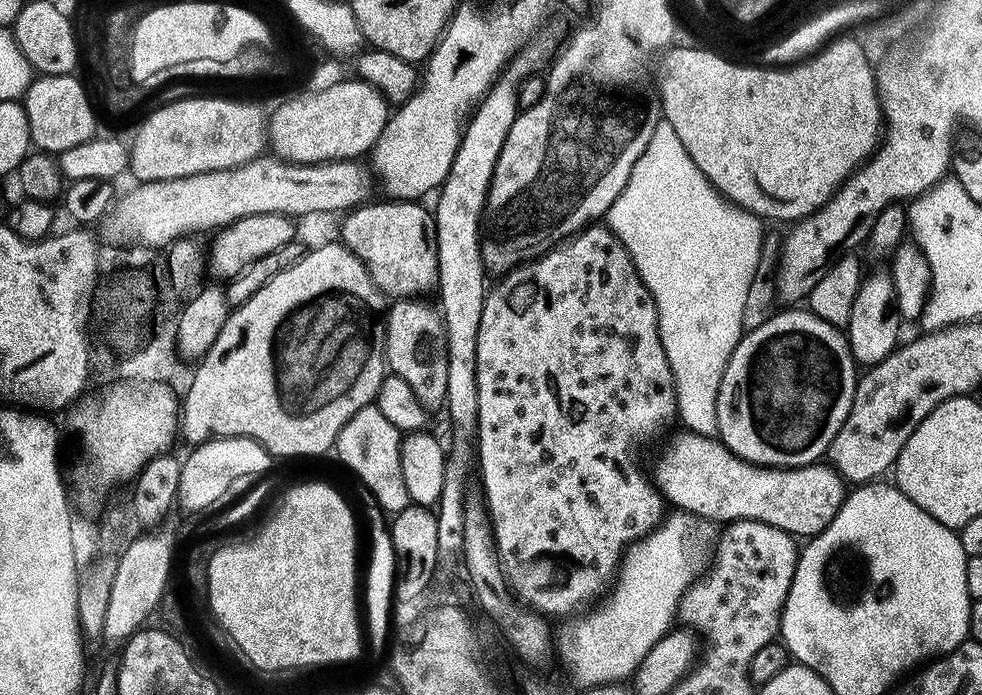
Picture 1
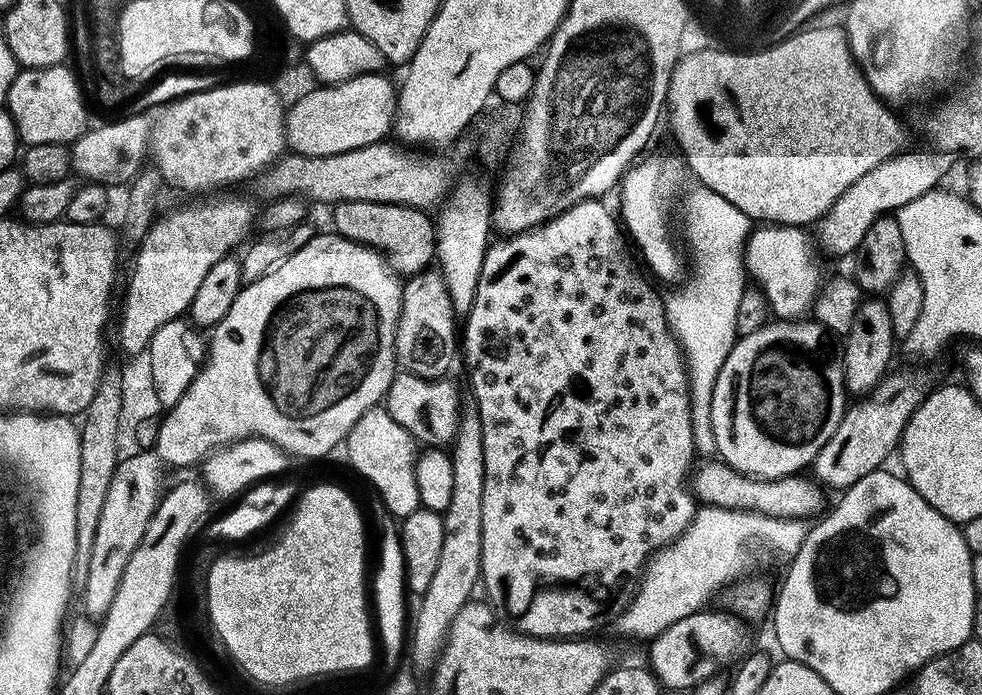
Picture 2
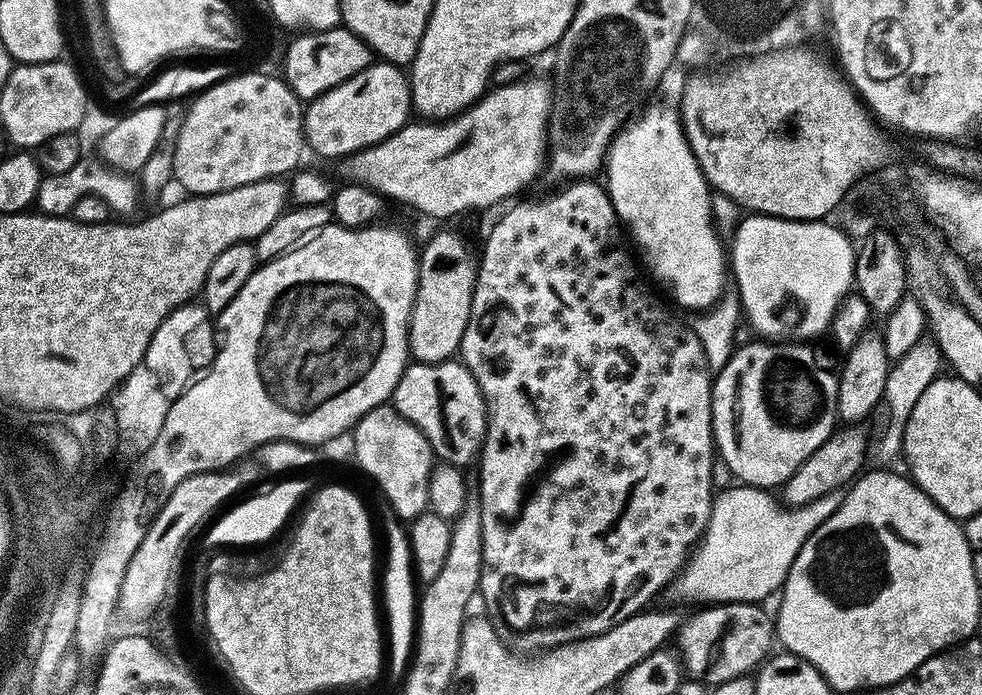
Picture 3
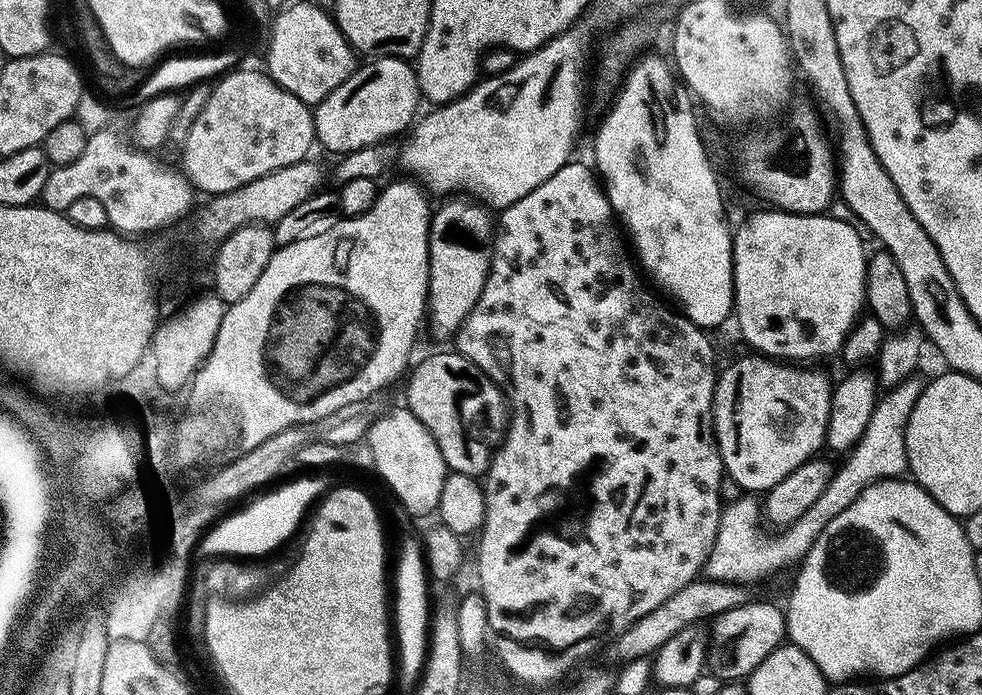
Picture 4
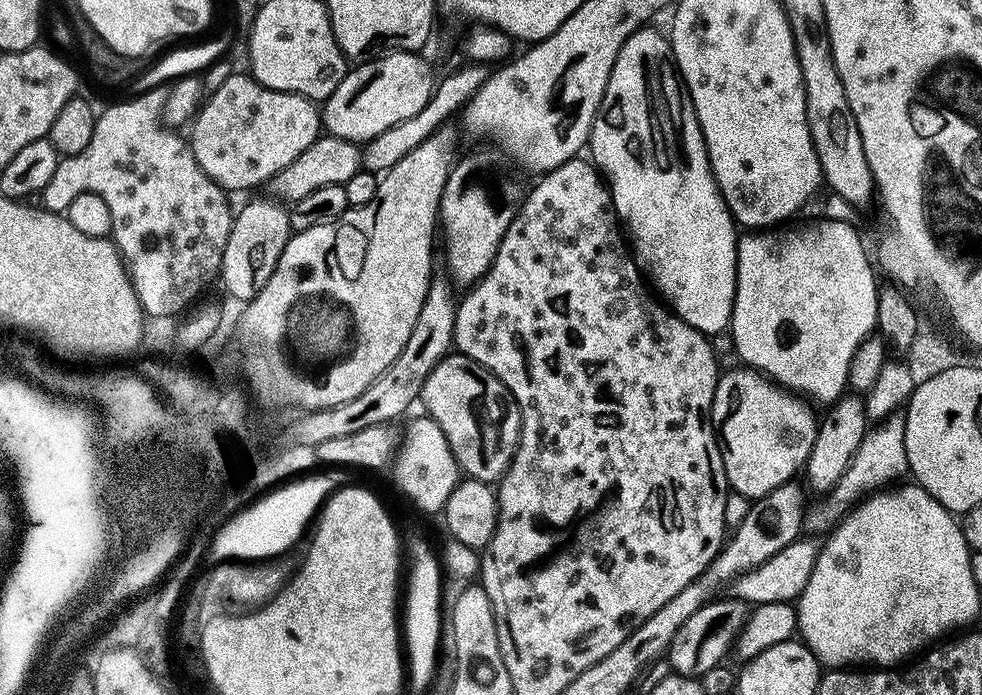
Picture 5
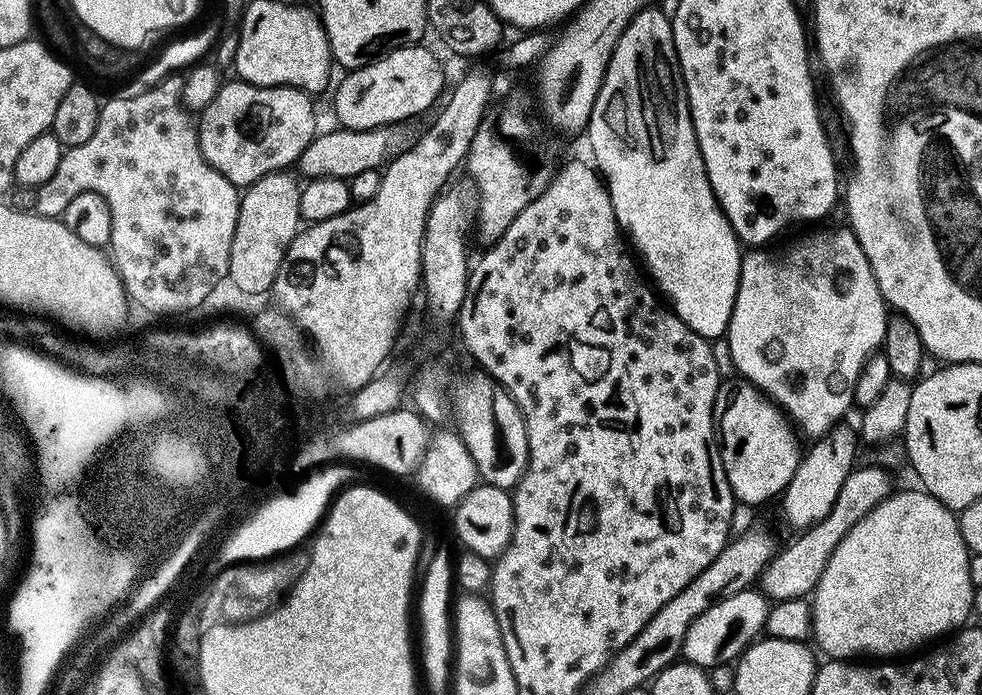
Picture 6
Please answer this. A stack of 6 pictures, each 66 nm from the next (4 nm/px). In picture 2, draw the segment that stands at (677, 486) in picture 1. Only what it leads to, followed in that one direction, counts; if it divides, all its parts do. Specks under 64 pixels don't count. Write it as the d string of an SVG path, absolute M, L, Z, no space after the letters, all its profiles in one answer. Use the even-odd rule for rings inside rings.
M723 462L701 464L690 480L691 491L701 505L760 512L764 516L780 516L783 520L804 520L812 515L815 517L825 507L821 485L807 475L783 476L781 480L758 480L755 476L745 476Z

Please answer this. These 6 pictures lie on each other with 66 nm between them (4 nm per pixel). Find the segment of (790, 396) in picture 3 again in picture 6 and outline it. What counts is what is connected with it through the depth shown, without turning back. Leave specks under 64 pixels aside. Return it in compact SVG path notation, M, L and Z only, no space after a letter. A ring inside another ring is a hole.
M743 378L735 379L725 379L721 383L712 411L713 421L718 422L718 443L722 466L726 470L726 478L730 482L735 499L741 505L742 503L764 504L775 496L777 499L787 488L790 478L794 478L794 470L800 464L802 448L796 445L797 433L787 415L753 384L749 384Z

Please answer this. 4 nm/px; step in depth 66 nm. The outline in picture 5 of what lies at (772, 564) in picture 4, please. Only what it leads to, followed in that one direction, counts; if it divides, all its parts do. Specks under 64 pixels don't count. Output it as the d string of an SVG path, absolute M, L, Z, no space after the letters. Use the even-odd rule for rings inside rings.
M893 414L886 417L885 420L879 421L875 426L869 427L867 434L864 435L858 446L858 450L854 450L854 458L850 458L850 466L846 466L842 478L838 478L838 482L832 487L831 492L823 498L817 499L820 501L813 508L811 505L807 509L803 527L808 532L810 530L827 534L848 514L857 498L883 489L885 486L895 485L908 475L906 422L903 415Z

